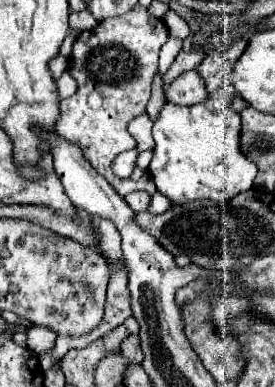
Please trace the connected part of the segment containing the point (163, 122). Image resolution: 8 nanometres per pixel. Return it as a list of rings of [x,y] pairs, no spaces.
[[[212,51],[198,67],[198,73],[204,77],[206,89],[210,93],[208,101],[190,107],[166,103],[160,111],[158,121],[154,123],[152,135],[156,141],[156,151],[150,163],[150,175],[156,183],[156,189],[162,195],[170,197],[170,201],[174,201],[176,205],[192,199],[228,201],[238,193],[250,189],[256,177],[256,165],[242,157],[238,149],[240,115],[230,109],[234,89],[230,87],[230,91],[226,91],[224,87],[224,77],[230,69],[232,65],[222,57],[222,53]]]

